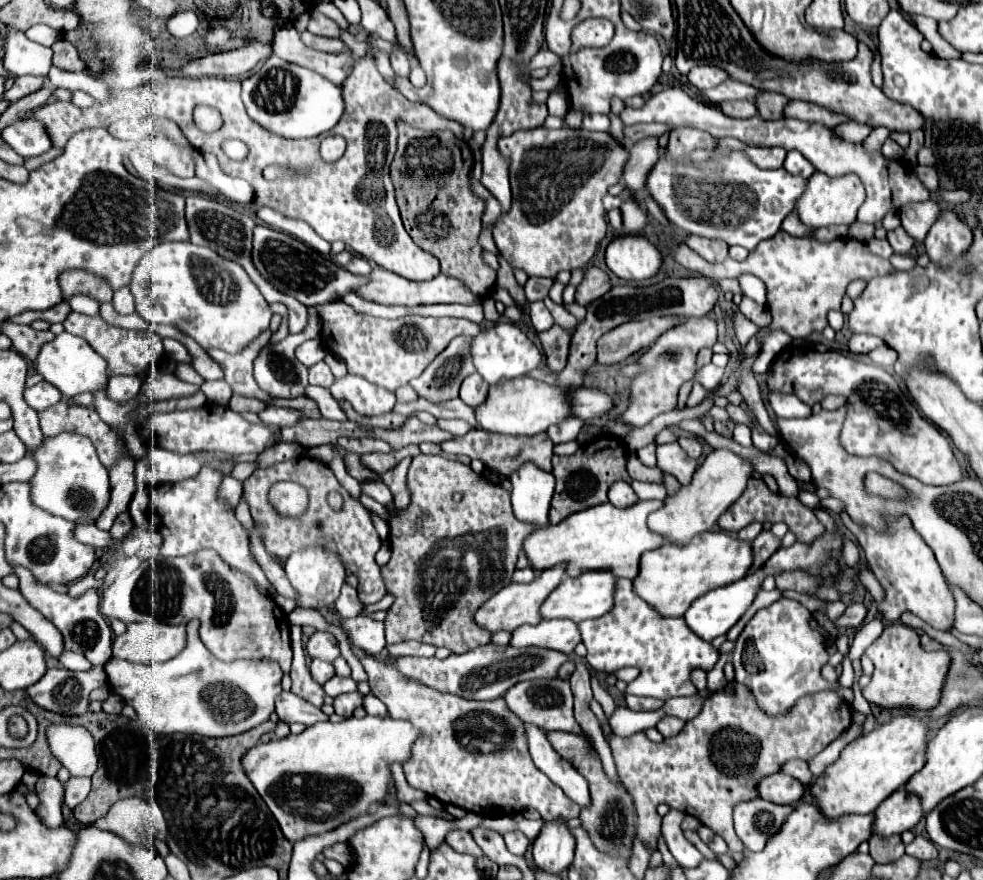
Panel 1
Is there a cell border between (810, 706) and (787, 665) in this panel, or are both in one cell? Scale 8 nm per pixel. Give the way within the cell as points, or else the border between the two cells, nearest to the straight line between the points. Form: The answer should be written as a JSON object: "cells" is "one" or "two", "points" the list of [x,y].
{"cells":"two","points":[[783,714],[792,710],[792,706],[800,698],[804,698],[805,695],[817,694],[824,690],[833,690]]}

